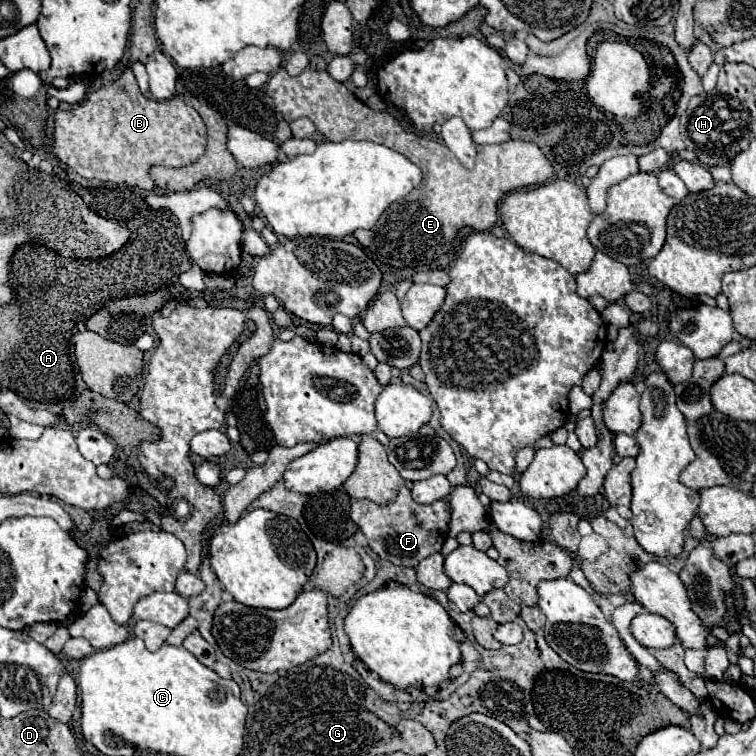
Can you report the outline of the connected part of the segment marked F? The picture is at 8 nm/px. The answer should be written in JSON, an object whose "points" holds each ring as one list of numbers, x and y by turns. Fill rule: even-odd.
{"points":[[402,487,396,501,390,505,376,505,368,499,352,501,350,519,360,527,366,535,370,549,380,557,394,565,402,567,418,567,418,563,434,553,438,553,446,539,446,529,450,523,450,507,446,501,436,501,432,505,414,503,410,497,410,489]]}

